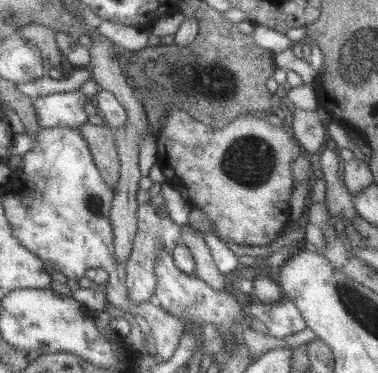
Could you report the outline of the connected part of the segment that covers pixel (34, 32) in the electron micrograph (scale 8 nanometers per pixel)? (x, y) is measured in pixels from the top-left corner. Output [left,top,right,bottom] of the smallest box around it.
[18,23,63,66]

